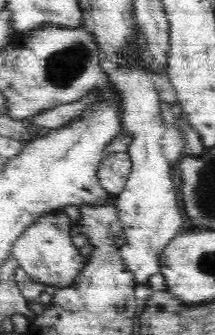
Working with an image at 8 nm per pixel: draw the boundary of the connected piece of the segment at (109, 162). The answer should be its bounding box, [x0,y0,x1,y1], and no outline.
[98,151,132,195]

